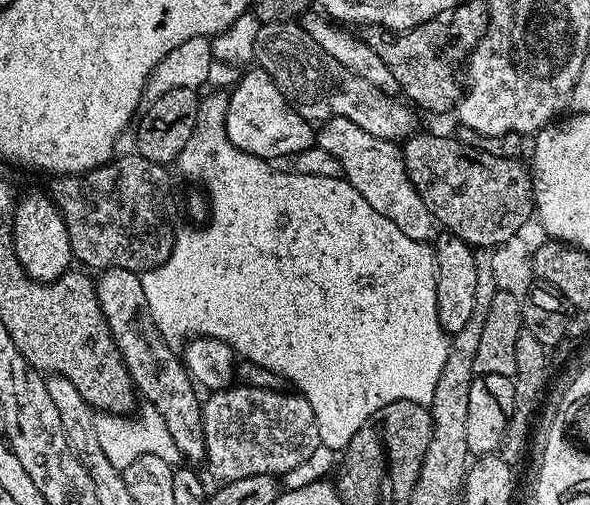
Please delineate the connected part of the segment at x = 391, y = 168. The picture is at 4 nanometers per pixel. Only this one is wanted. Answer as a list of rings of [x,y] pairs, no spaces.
[[[329,118],[318,127],[317,144],[339,161],[342,177],[357,188],[359,195],[374,210],[381,212],[381,216],[393,220],[405,236],[427,242],[436,233],[437,223],[413,188],[403,163],[402,149],[394,141],[365,132],[365,128],[361,128],[361,124],[353,124],[353,120]]]

